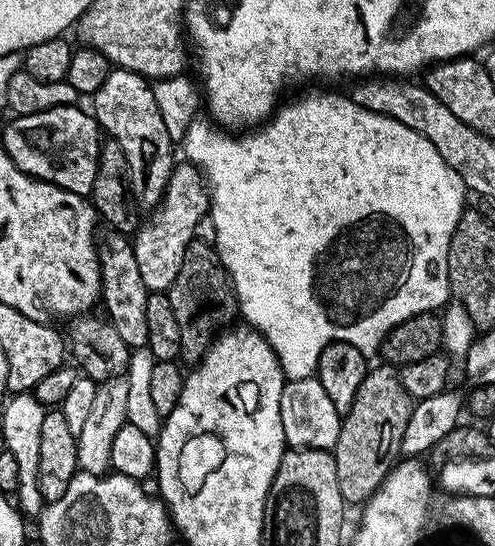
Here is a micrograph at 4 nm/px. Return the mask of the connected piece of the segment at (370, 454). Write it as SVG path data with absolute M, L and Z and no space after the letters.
M379 363L379 366L368 368L361 387L357 387L357 395L353 399L353 407L342 414L343 426L341 435L337 439L333 450L337 463L337 487L341 487L341 495L348 506L362 506L371 500L371 497L379 489L381 483L387 478L402 447L402 435L405 433L406 423L409 422L413 398L407 394L405 387L401 387L399 374L392 366Z

